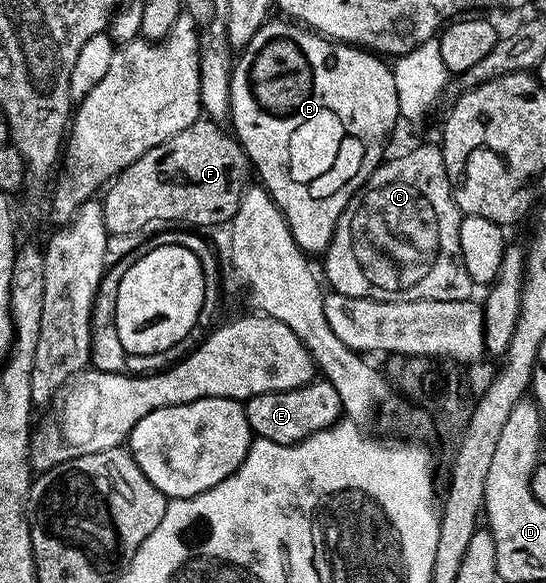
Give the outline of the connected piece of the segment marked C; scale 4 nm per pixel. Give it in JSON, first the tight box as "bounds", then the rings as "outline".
{"bounds":[322,144,473,302],"outline":[[[423,144],[408,156],[399,156],[396,160],[384,159],[345,206],[322,257],[330,291],[385,302],[457,302],[472,299],[473,281],[469,278],[469,270],[465,270],[461,254],[460,219],[459,207],[451,196],[442,147]]]}

